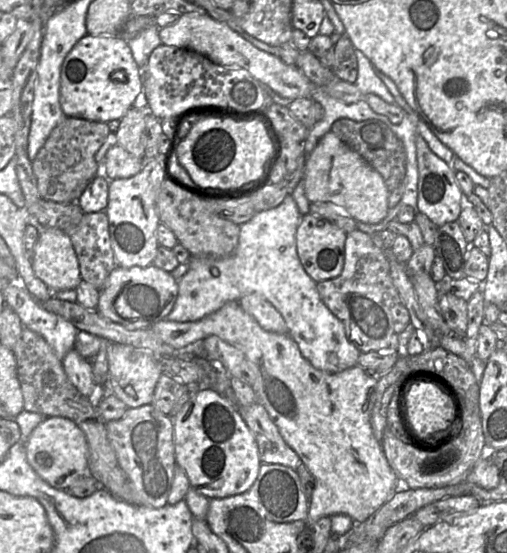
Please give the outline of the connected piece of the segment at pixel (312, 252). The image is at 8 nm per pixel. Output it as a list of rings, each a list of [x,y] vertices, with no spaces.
[[[307,213],[302,216],[296,232],[297,253],[307,274],[316,282],[338,277],[345,261],[347,233],[320,215]]]

